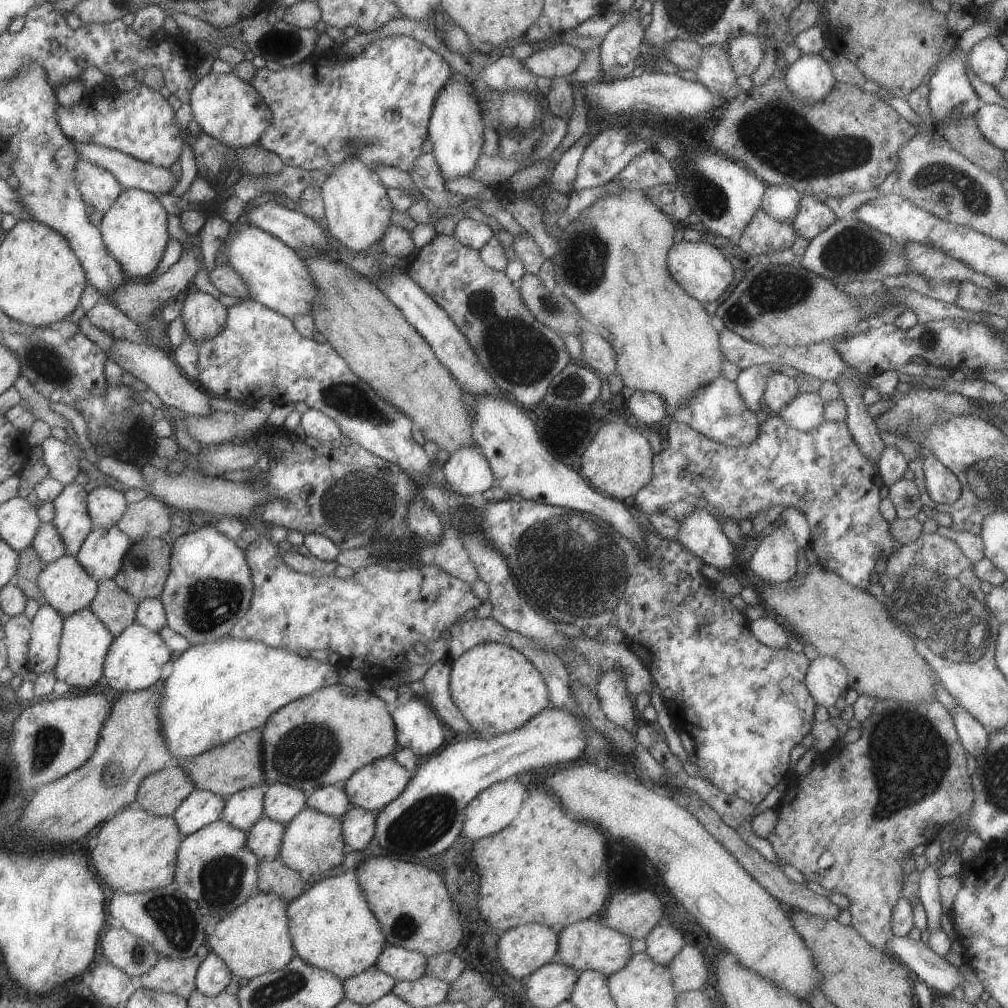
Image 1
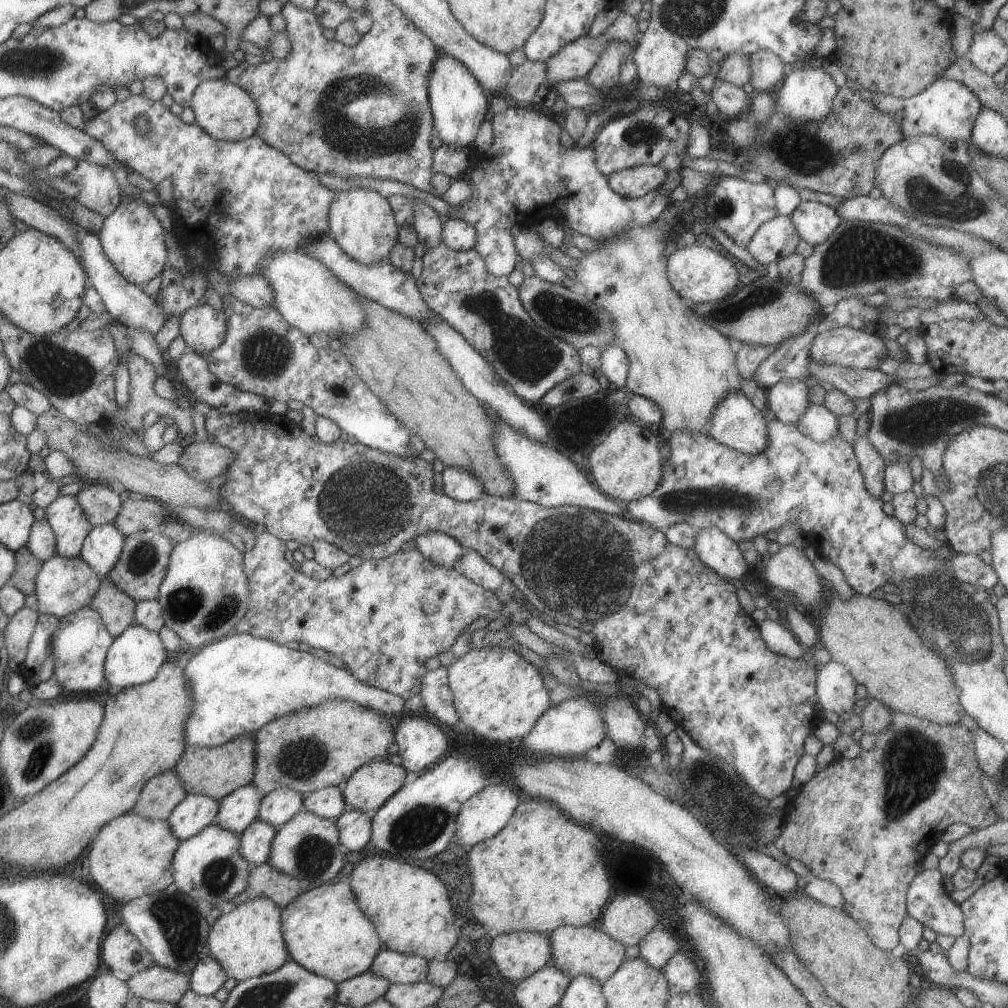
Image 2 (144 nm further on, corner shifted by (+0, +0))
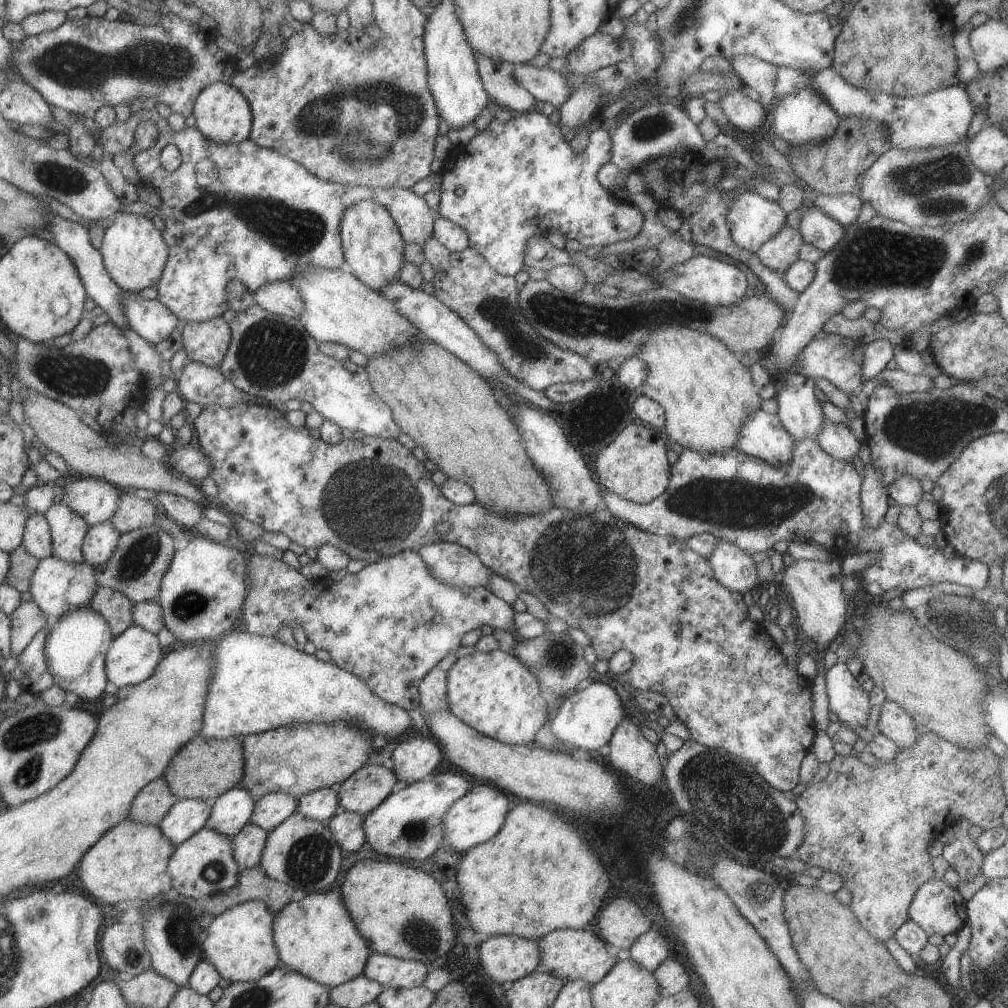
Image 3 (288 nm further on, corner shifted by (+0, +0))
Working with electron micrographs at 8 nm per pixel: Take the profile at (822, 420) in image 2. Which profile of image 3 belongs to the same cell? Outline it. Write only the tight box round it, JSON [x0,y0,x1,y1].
[815,416,859,462]

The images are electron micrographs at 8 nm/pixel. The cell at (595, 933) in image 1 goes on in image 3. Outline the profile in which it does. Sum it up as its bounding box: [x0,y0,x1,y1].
[537,930,617,986]

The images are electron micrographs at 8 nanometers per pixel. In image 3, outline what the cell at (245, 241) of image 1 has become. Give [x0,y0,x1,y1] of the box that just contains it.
[283,264,417,356]

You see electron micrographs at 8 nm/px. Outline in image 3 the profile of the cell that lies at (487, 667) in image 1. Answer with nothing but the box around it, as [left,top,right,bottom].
[447,650,549,746]

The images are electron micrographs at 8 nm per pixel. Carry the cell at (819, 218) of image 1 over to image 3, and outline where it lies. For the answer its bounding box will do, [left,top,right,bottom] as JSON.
[797,206,843,252]

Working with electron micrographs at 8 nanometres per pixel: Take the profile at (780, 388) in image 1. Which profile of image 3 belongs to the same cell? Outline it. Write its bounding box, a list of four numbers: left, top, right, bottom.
[773,374,823,440]

